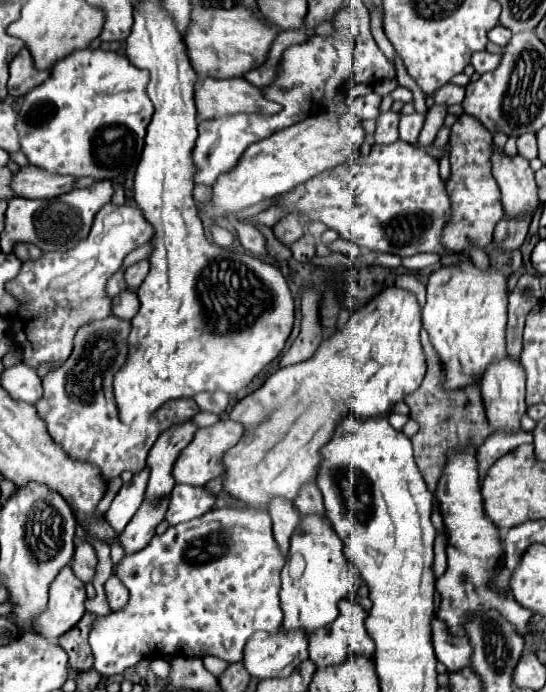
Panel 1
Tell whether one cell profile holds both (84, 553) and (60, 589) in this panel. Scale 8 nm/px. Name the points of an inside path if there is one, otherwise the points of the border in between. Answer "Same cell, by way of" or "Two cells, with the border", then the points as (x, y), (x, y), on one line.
Two cells, with the border (70, 565), (72, 571), (74, 572), (74, 575), (77, 576), (79, 580), (82, 580), (86, 585)

